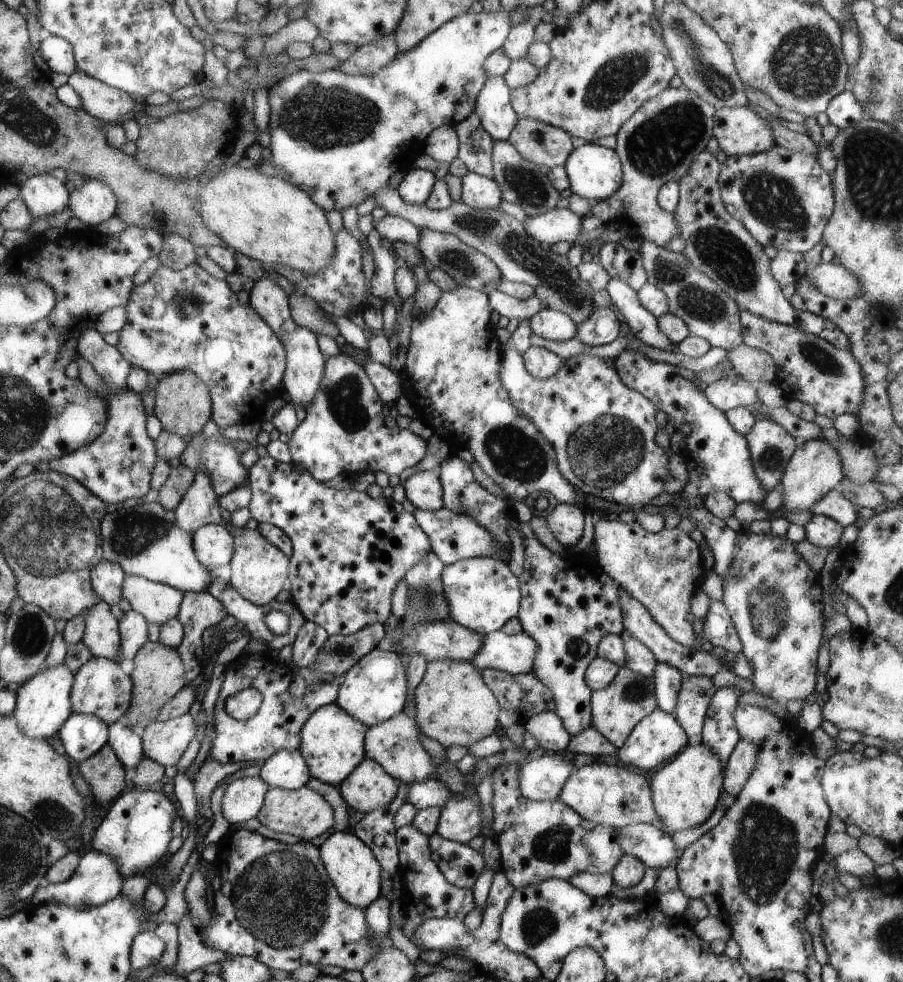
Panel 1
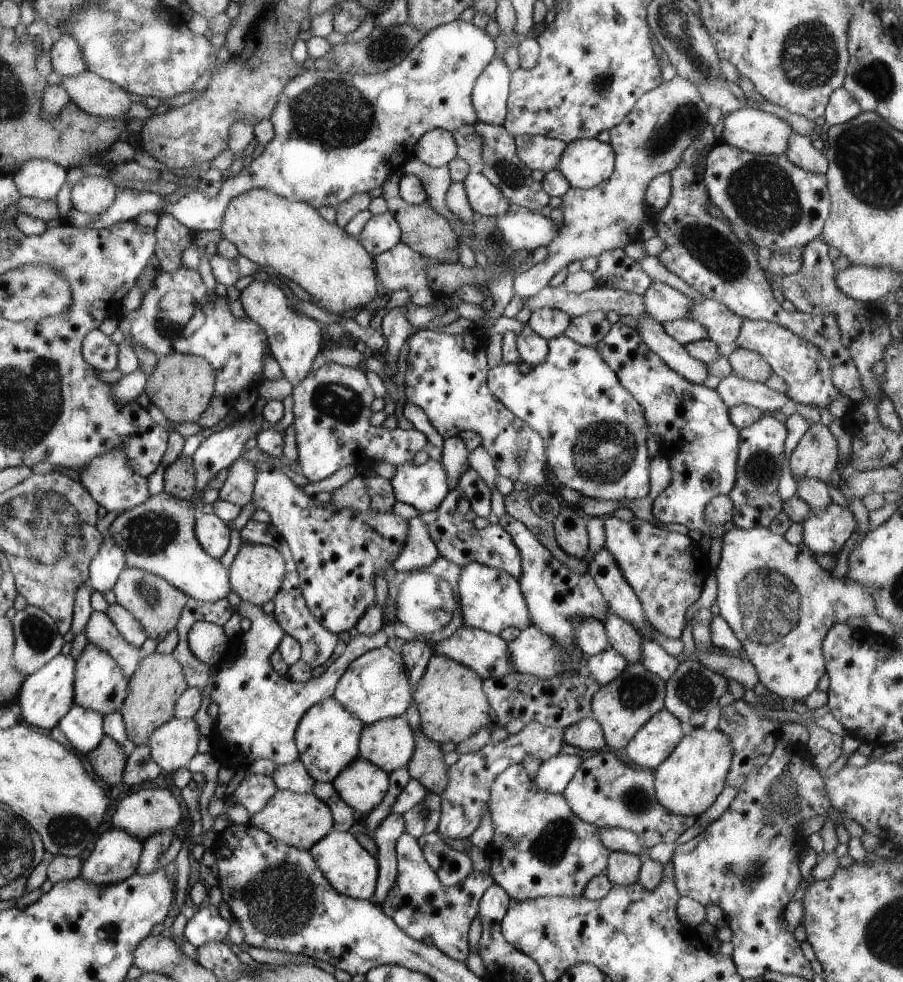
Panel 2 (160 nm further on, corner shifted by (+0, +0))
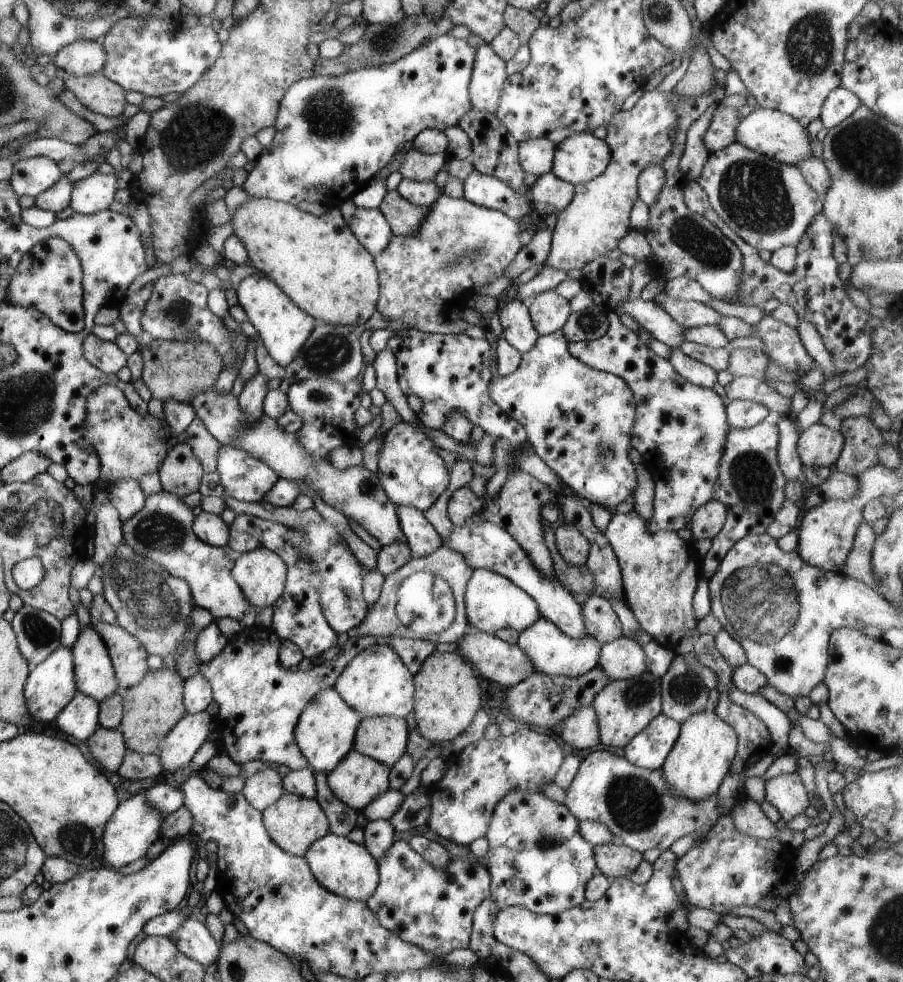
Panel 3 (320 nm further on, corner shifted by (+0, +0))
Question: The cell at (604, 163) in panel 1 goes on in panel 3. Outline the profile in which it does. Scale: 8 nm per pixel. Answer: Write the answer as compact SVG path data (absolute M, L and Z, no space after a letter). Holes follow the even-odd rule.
M576 133L556 146L551 172L574 186L603 174L612 160L610 148L592 133Z

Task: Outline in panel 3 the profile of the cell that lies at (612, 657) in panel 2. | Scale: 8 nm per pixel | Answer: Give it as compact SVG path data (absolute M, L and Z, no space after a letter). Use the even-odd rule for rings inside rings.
M622 636L601 645L597 667L609 681L633 678L649 672L646 656L635 640Z

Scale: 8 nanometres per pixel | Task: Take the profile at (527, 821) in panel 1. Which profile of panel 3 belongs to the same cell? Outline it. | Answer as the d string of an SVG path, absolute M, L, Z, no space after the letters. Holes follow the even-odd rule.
M514 790L496 804L485 836L489 843L486 857L487 872L492 880L490 894L498 910L520 906L541 916L558 915L585 902L585 888L599 871L594 846L578 834L578 824L564 804L550 800L542 792Z

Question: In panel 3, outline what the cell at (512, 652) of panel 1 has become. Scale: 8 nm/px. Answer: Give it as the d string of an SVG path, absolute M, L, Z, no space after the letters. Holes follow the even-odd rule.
M543 617L519 633L517 645L532 660L536 672L542 672L546 676L566 677L584 676L597 667L602 649L601 643L591 635L580 638L580 640L570 638L568 634L561 632L558 626Z

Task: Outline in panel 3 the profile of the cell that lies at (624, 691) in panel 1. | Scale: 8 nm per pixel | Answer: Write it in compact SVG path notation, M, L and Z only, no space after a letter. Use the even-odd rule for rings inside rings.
M644 672L640 676L610 681L598 692L591 702L600 730L600 743L606 748L625 748L634 736L648 727L648 724L661 714L661 678Z

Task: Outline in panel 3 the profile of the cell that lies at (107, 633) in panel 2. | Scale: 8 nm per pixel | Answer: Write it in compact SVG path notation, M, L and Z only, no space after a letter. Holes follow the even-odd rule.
M96 622L92 628L103 636L107 649L110 650L120 689L123 691L139 684L149 670L148 655L140 640L119 625Z

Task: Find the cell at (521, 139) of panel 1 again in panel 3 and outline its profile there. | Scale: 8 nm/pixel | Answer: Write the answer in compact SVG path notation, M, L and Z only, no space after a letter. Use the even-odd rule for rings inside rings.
M528 138L518 144L520 167L525 173L540 177L552 170L556 144L548 138Z

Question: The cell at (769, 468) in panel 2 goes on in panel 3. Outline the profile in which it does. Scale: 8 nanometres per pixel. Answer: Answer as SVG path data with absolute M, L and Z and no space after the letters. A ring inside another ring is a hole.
M760 422L750 429L730 428L720 460L720 476L714 498L726 506L728 516L720 533L712 538L712 546L701 563L702 574L710 580L722 558L738 540L750 534L764 534L786 501L786 476L780 471L777 454L780 432L777 425Z

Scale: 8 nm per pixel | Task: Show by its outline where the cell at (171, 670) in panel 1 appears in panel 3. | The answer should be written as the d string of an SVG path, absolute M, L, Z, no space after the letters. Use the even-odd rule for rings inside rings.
M162 666L158 670L148 670L139 684L122 691L123 718L118 730L123 733L127 749L139 754L158 755L166 734L176 722L187 716L183 706L184 682L177 672Z

